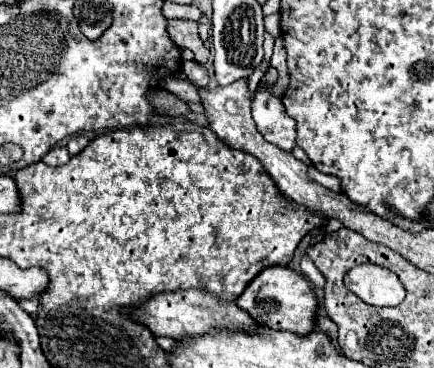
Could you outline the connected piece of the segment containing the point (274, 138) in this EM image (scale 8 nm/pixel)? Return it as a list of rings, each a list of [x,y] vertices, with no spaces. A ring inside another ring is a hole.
[[[258,87],[256,97],[252,101],[252,117],[256,121],[258,131],[266,141],[278,145],[284,151],[294,149],[296,141],[296,123],[286,115],[286,109],[280,99],[272,97],[270,87]]]

